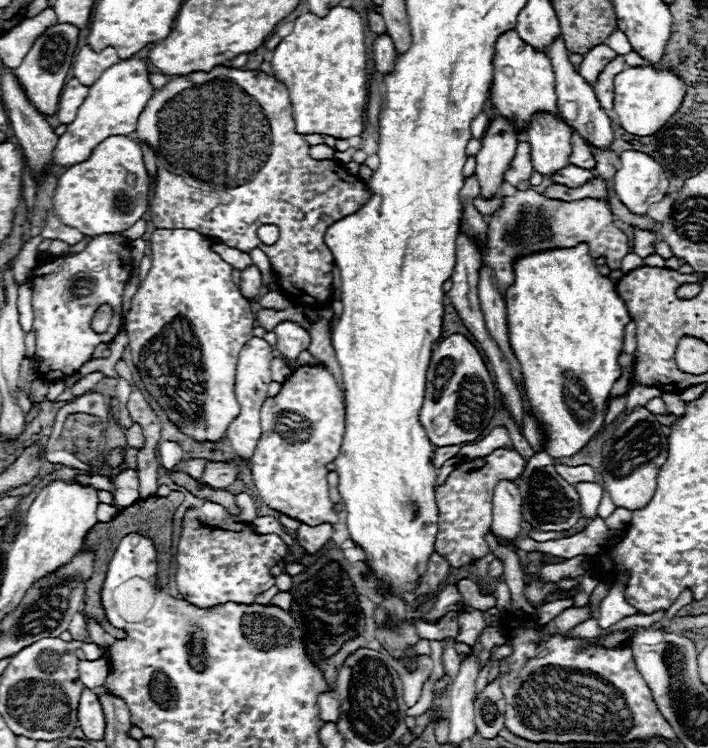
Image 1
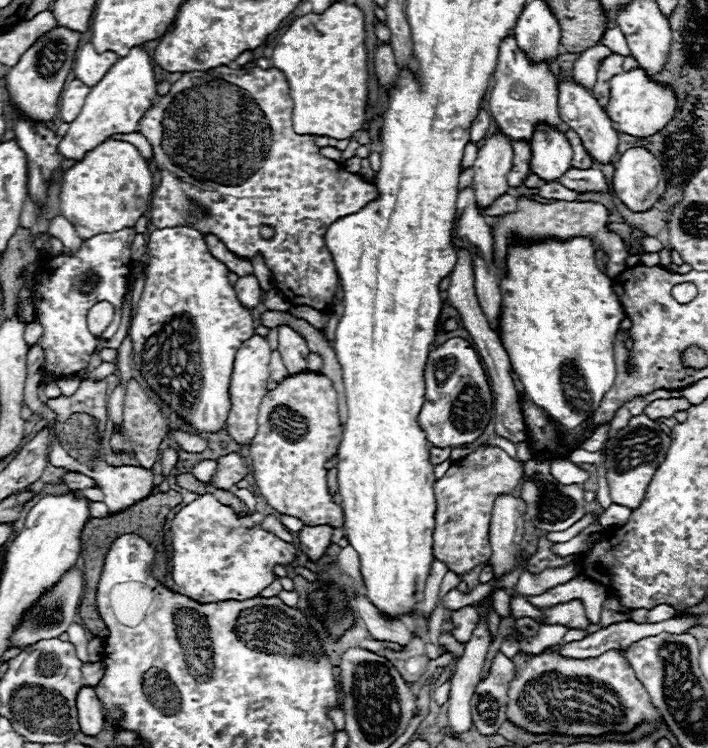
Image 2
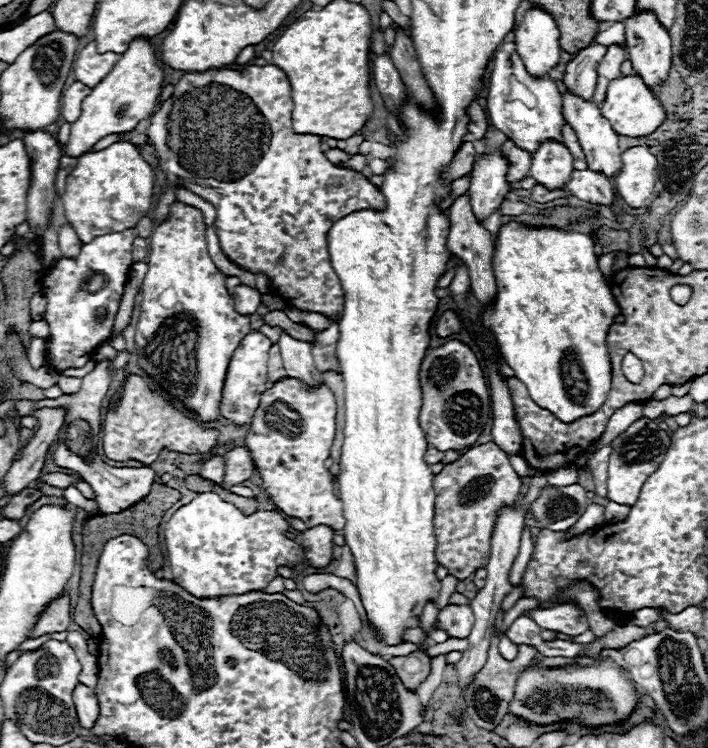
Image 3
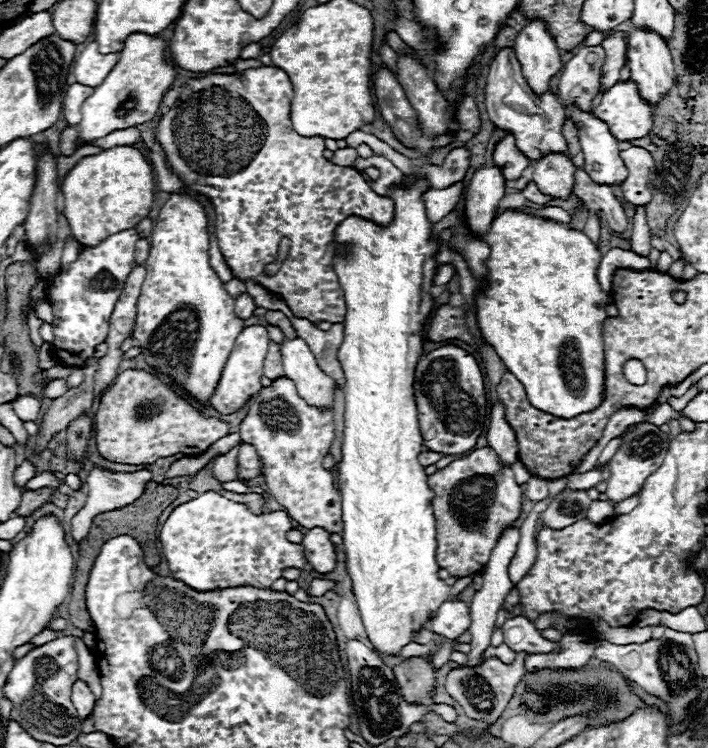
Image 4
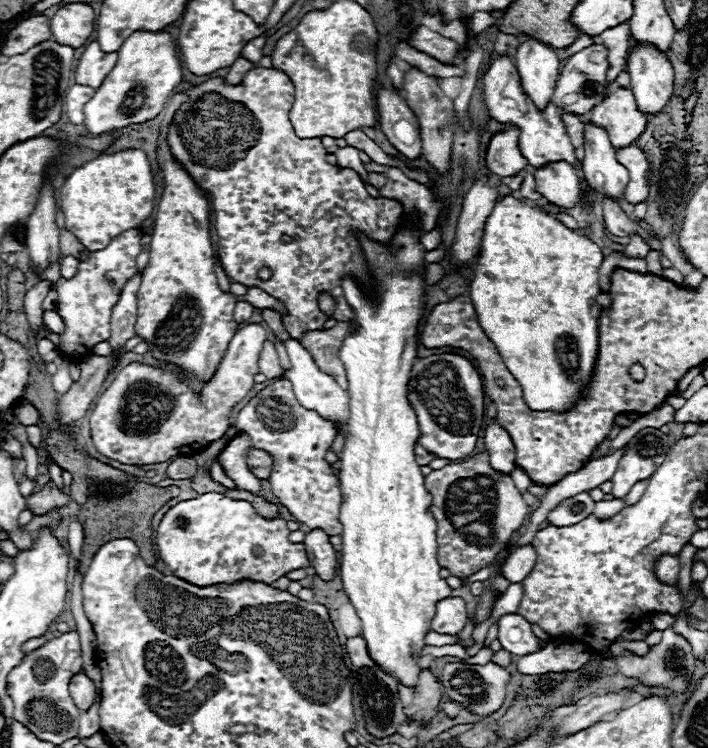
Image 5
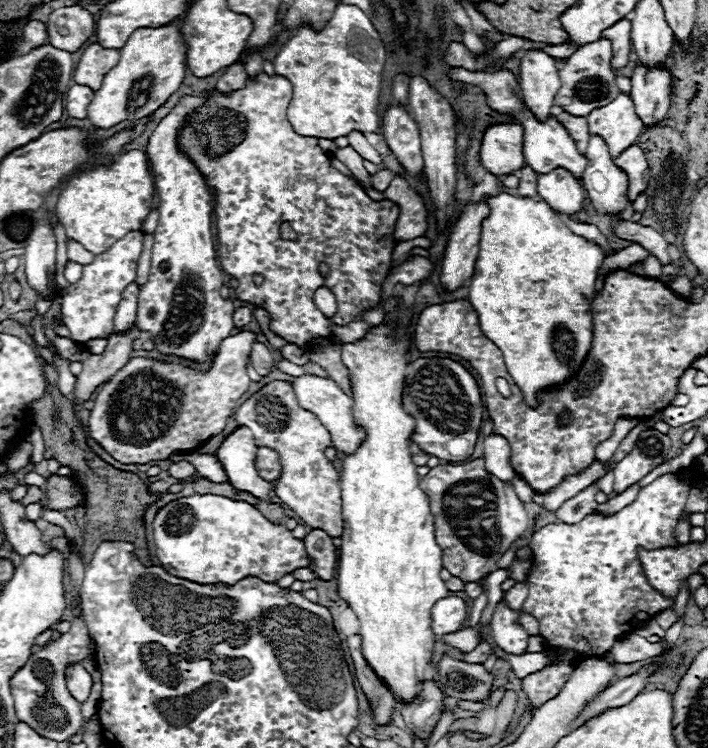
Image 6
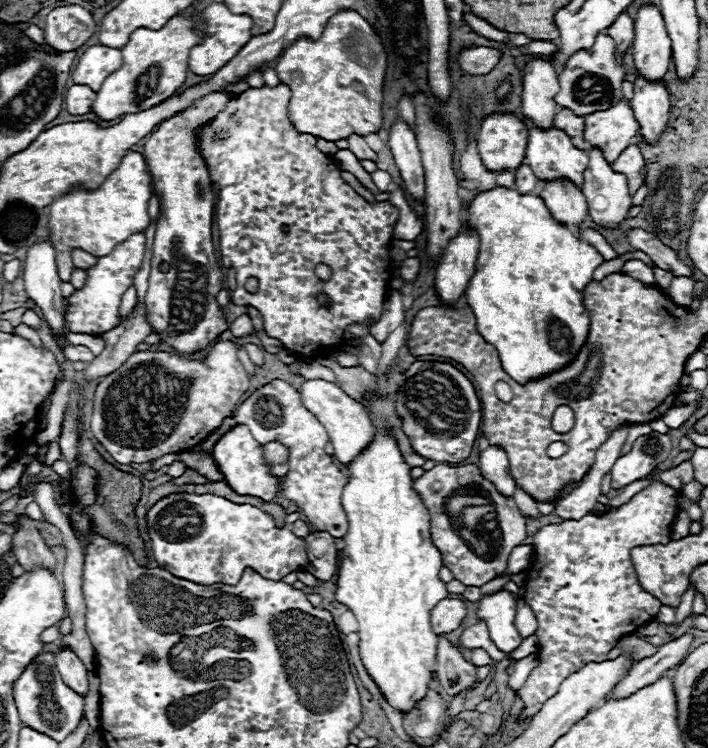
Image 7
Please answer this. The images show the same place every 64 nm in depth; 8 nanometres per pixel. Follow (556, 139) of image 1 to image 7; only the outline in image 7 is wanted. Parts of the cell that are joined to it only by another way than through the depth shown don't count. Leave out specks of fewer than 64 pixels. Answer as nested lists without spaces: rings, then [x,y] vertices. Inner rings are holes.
[[[556,178],[544,182],[544,190],[540,192],[540,198],[546,202],[552,216],[570,228],[580,226],[580,222],[588,214],[588,206],[582,190],[574,186],[568,178]]]

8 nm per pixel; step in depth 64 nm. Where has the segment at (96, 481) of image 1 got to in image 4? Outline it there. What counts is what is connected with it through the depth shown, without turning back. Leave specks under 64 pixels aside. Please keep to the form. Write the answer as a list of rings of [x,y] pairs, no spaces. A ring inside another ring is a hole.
[[[42,472],[34,480],[30,480],[30,484],[26,484],[26,488],[44,488],[44,486],[58,488],[60,486],[60,480],[52,472]]]

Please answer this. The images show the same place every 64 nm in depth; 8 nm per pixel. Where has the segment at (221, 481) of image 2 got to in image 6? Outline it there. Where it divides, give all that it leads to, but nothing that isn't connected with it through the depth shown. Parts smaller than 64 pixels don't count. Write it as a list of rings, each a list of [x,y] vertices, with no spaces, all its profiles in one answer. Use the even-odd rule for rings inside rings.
[[[258,448],[258,452],[256,452],[256,470],[264,480],[272,482],[280,474],[278,454],[270,448]]]

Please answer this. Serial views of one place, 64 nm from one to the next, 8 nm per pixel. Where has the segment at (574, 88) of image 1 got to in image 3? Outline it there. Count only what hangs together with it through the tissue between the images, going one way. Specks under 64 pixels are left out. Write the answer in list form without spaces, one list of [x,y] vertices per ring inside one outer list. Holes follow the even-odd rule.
[[[572,92],[562,94],[562,114],[564,120],[576,130],[578,140],[582,144],[582,150],[586,152],[586,162],[588,168],[594,168],[596,172],[604,172],[606,176],[616,176],[622,168],[622,150],[618,148],[618,134],[612,130],[610,122],[600,114],[600,108],[594,102],[588,102]]]

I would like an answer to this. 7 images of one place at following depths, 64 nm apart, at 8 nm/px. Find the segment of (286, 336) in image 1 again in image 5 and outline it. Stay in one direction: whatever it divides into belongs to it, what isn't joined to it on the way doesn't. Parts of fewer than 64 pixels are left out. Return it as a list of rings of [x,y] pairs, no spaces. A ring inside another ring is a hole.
[[[286,340],[286,352],[288,352],[288,360],[292,364],[290,370],[284,370],[284,376],[292,382],[294,386],[294,394],[298,396],[298,402],[304,408],[316,410],[320,416],[326,416],[328,420],[336,422],[340,420],[346,426],[348,420],[348,394],[334,382],[332,376],[324,374],[316,364],[312,354],[298,342],[298,340]]]

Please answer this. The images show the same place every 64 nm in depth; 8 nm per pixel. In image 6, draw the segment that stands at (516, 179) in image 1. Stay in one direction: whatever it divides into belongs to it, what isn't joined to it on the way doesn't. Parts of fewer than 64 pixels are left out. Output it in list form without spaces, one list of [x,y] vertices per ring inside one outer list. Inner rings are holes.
[[[520,124],[490,126],[480,148],[482,166],[496,176],[506,176],[524,168],[526,160],[522,154],[522,136],[524,128]]]

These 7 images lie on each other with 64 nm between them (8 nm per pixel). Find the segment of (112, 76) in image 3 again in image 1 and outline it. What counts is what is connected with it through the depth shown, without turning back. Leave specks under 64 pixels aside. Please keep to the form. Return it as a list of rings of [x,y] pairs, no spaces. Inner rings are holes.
[[[132,56],[130,60],[122,60],[104,70],[102,76],[90,86],[88,98],[78,108],[76,120],[70,122],[66,132],[58,138],[58,144],[54,148],[54,164],[70,168],[70,164],[78,164],[78,160],[88,160],[90,152],[102,140],[106,140],[106,136],[114,136],[114,132],[118,132],[120,136],[132,134],[136,128],[136,120],[152,94],[154,86],[148,82],[148,70],[142,60],[136,60]]]

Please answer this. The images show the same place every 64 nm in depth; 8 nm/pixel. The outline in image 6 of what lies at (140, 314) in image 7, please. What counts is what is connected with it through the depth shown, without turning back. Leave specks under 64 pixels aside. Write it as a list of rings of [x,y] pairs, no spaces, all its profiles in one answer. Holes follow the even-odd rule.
[[[136,326],[126,336],[110,334],[104,354],[90,354],[82,362],[84,370],[78,376],[78,380],[74,384],[74,390],[72,390],[72,398],[74,398],[76,404],[82,404],[82,402],[90,400],[94,390],[100,384],[104,384],[110,376],[114,376],[130,360],[132,342],[138,336],[142,336],[142,332]]]

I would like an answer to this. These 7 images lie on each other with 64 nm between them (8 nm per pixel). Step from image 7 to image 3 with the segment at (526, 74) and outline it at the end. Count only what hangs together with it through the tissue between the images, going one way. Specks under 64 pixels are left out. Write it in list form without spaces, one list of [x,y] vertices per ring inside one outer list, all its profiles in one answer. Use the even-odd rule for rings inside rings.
[[[532,6],[526,10],[524,22],[514,30],[514,44],[534,76],[544,76],[560,62],[560,30],[542,8]]]

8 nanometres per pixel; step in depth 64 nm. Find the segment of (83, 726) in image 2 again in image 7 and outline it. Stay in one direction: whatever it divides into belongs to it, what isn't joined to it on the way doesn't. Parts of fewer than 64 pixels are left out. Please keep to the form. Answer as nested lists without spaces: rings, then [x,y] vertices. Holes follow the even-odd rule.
[[[70,650],[58,654],[58,672],[62,672],[62,678],[74,692],[80,696],[88,694],[88,670],[82,660],[78,660],[78,656],[74,656]]]

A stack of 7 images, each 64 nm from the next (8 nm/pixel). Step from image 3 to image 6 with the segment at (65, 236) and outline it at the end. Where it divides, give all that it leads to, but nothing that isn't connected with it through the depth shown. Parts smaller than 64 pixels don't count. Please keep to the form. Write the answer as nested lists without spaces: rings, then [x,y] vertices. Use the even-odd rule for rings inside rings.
[[[68,262],[66,270],[64,270],[64,278],[68,282],[78,282],[80,276],[82,276],[82,266],[78,262]]]

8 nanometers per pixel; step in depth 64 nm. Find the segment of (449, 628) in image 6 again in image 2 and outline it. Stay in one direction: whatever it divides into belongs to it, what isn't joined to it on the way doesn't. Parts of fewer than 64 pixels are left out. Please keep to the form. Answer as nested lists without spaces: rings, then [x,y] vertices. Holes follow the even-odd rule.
[[[464,606],[460,610],[452,610],[450,612],[450,618],[454,622],[454,638],[458,642],[468,642],[472,638],[472,632],[474,628],[478,626],[478,620],[480,620],[480,614],[474,606]]]

